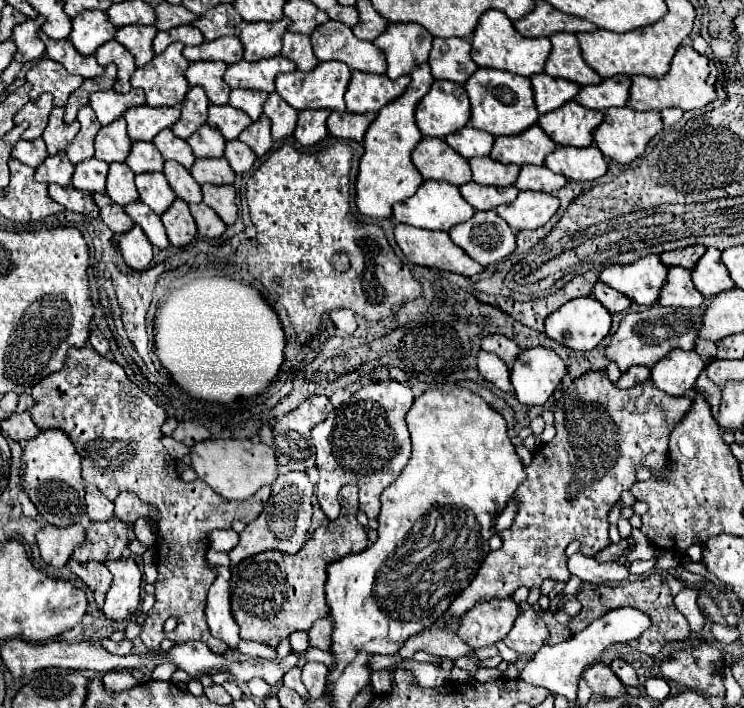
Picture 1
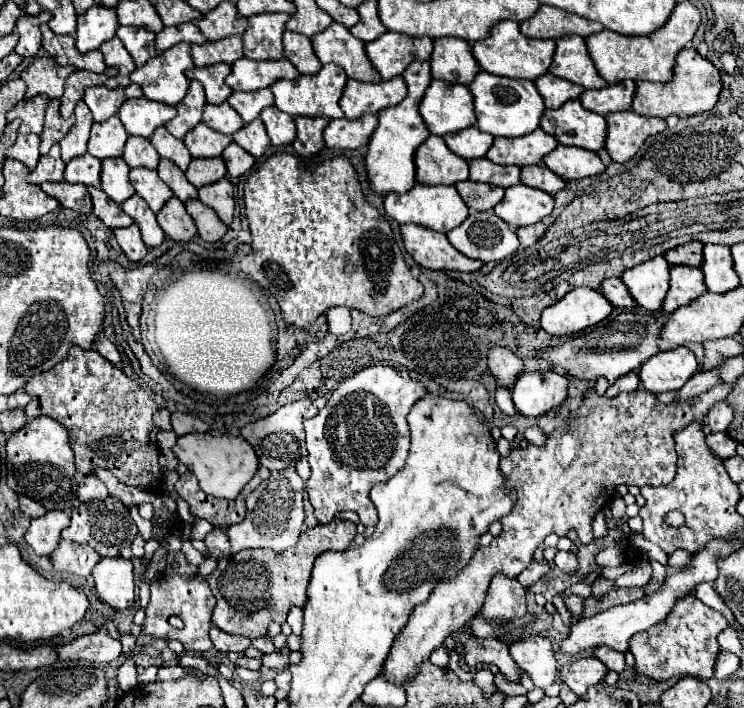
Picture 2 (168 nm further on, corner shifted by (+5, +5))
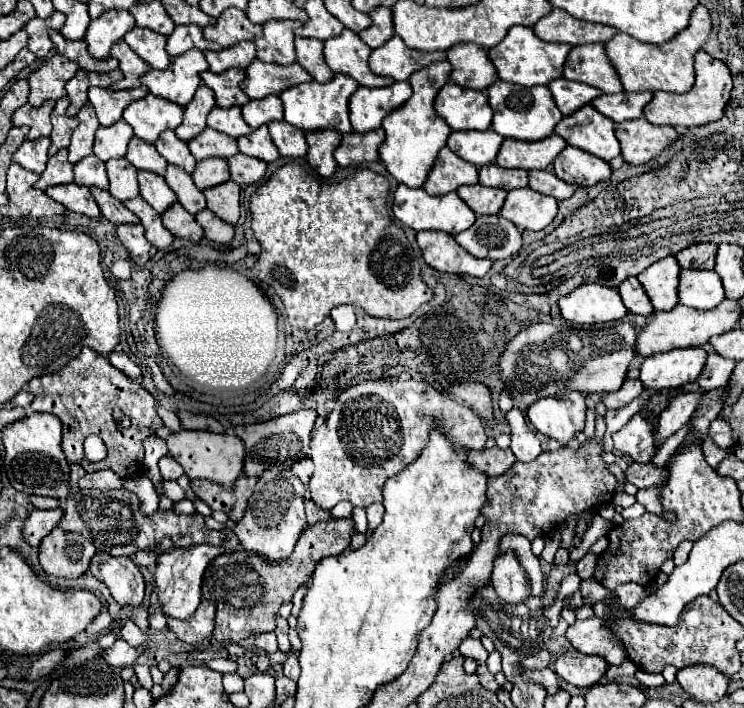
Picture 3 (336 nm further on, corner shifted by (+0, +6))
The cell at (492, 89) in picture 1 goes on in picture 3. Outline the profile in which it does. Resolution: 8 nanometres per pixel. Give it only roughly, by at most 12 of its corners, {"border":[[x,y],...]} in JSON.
{"border":[[498,80],[492,130],[542,140],[562,120],[548,86]]}

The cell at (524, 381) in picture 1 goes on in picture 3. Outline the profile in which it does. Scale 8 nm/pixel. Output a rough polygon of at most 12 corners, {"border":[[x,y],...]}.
{"border":[[586,396],[544,398],[534,428],[566,446],[586,422]]}

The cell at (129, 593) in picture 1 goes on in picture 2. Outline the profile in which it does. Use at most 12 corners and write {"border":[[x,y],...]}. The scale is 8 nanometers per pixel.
{"border":[[103,557],[93,569],[99,597],[113,609],[135,601],[133,565]]}

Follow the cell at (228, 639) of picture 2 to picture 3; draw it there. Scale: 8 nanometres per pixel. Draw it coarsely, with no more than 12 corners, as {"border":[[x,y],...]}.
{"border":[[274,632],[256,634],[256,648],[272,654],[278,650]]}

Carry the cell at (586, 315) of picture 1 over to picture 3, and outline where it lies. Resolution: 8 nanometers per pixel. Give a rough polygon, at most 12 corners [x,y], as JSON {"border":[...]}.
{"border":[[582,284],[558,302],[576,324],[628,314],[618,290]]}

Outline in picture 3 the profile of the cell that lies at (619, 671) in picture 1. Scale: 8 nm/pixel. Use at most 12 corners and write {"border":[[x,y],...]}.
{"border":[[590,616],[566,630],[568,642],[582,654],[622,664],[626,650],[606,628]]}

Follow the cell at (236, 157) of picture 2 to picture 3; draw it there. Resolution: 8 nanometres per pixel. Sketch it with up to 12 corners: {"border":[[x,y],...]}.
{"border":[[236,154],[228,160],[240,186],[264,178],[268,166],[258,158]]}

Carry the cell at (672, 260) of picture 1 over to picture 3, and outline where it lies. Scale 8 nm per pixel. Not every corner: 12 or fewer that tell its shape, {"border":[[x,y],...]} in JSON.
{"border":[[694,244],[676,254],[682,268],[712,270],[716,244]]}

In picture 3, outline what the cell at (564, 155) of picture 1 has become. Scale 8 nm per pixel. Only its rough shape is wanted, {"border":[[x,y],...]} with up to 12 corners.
{"border":[[566,146],[554,174],[568,184],[594,186],[612,170],[602,158]]}

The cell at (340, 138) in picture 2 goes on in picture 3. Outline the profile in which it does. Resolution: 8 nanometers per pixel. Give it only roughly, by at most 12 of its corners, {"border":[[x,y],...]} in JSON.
{"border":[[384,130],[346,134],[336,162],[356,166],[376,162]]}

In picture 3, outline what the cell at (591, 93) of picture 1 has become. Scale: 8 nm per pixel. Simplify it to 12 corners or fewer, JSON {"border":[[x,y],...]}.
{"border":[[650,92],[602,94],[592,106],[614,122],[640,118]]}

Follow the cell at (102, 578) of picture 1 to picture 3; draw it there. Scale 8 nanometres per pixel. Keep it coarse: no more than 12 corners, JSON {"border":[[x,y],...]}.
{"border":[[56,526],[38,548],[60,578],[88,572],[96,546]]}

